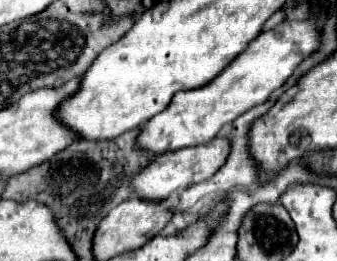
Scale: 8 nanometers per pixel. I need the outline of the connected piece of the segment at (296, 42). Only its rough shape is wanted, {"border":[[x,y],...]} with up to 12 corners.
{"border":[[315,20],[263,32],[143,126],[161,154],[211,142],[321,46]]}

